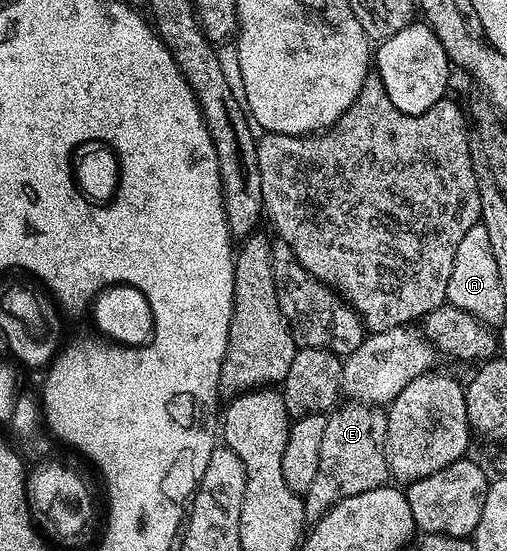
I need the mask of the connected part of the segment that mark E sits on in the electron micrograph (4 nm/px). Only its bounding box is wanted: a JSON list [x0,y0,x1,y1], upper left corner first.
[302,400,388,519]

